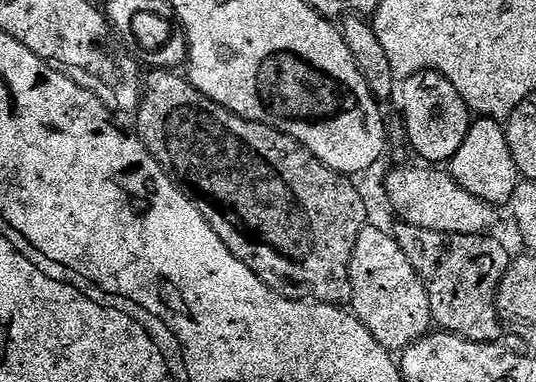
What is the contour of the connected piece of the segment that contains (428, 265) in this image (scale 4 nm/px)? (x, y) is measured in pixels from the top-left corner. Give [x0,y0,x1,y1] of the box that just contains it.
[391,226,511,343]

